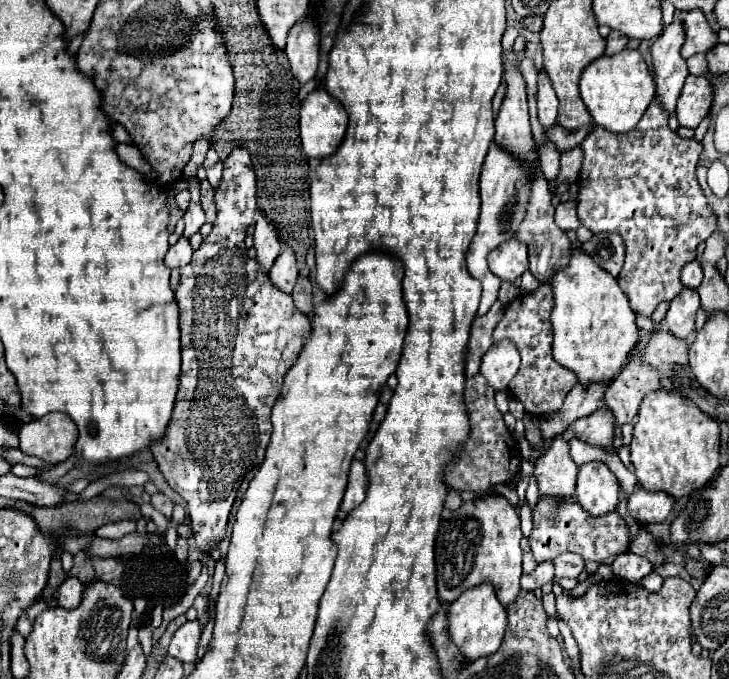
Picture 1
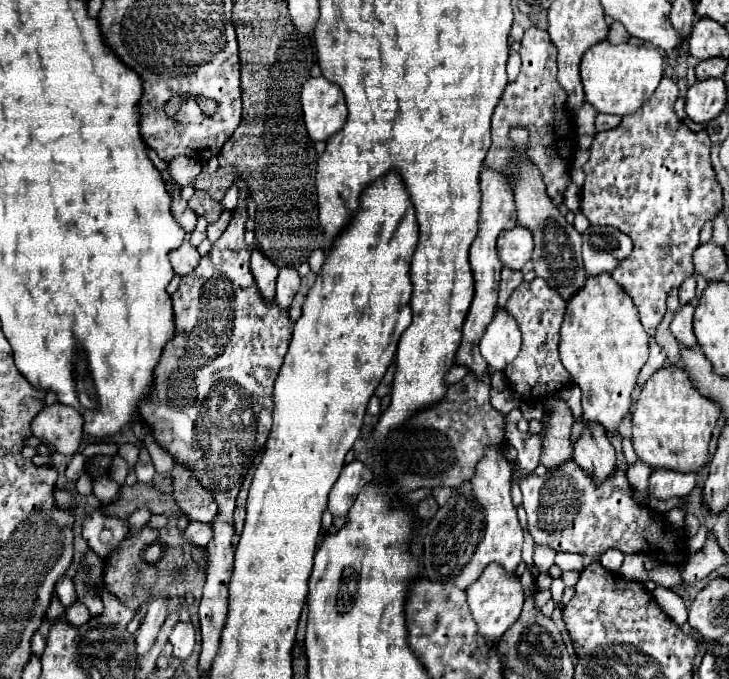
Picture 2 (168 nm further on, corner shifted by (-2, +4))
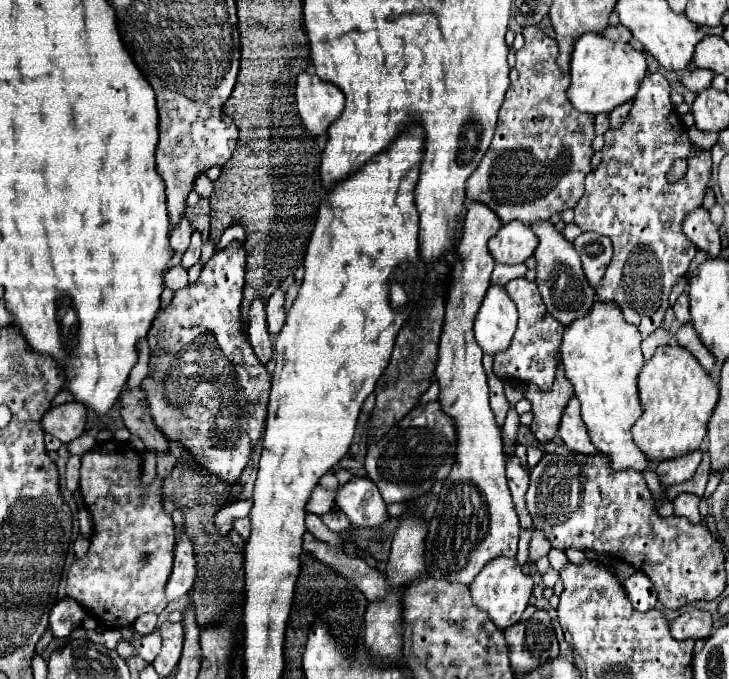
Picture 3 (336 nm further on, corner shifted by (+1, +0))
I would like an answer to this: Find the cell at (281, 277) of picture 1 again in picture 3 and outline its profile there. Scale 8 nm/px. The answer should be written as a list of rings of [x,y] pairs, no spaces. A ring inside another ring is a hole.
[[[278,288],[266,302],[266,318],[268,318],[270,334],[278,334],[284,326],[284,320],[286,320],[284,300],[286,300],[286,294],[284,294],[284,290]]]

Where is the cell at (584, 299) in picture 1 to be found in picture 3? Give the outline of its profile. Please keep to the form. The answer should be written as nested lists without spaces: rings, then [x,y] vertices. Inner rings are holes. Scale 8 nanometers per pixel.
[[[596,300],[586,316],[566,326],[562,336],[560,358],[564,374],[574,386],[574,394],[582,404],[582,420],[594,446],[610,456],[616,470],[634,468],[642,472],[648,466],[646,456],[634,444],[630,428],[640,418],[642,408],[638,400],[638,372],[644,366],[642,336],[638,328],[624,320],[622,310],[614,302]]]

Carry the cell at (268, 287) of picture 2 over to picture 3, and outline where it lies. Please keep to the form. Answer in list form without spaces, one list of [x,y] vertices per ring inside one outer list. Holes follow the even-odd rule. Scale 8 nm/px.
[[[260,296],[254,298],[254,302],[250,304],[250,322],[248,322],[248,338],[250,344],[256,352],[256,356],[268,364],[270,356],[272,356],[272,344],[270,344],[270,336],[268,336],[268,326],[266,326],[266,300],[262,300]]]

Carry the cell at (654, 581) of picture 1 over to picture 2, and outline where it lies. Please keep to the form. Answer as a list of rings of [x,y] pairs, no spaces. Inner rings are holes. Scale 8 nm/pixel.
[[[657,586],[653,592],[653,598],[660,608],[678,625],[687,621],[688,609],[684,600],[673,590]]]

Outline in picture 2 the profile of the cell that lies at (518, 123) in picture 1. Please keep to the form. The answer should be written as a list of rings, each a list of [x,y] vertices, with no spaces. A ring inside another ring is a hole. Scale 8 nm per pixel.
[[[513,128],[511,130],[511,140],[517,142],[517,152],[515,152],[515,160],[521,168],[519,178],[515,182],[515,206],[517,206],[517,222],[521,226],[527,226],[533,234],[535,240],[535,250],[533,250],[533,270],[539,278],[547,280],[547,284],[551,284],[551,288],[555,288],[559,292],[559,296],[563,296],[563,300],[567,302],[571,296],[575,296],[575,292],[585,284],[587,274],[583,268],[583,258],[581,258],[581,234],[567,224],[565,216],[551,204],[543,180],[541,180],[541,172],[529,164],[529,160],[525,158],[525,144],[527,144],[527,130],[525,128]]]

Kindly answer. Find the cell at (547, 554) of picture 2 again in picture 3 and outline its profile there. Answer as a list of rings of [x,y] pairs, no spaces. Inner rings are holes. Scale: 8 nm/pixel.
[[[534,532],[532,542],[530,542],[530,562],[536,564],[538,558],[548,556],[548,552],[550,552],[548,540],[544,540],[544,536],[540,536],[540,532]]]

